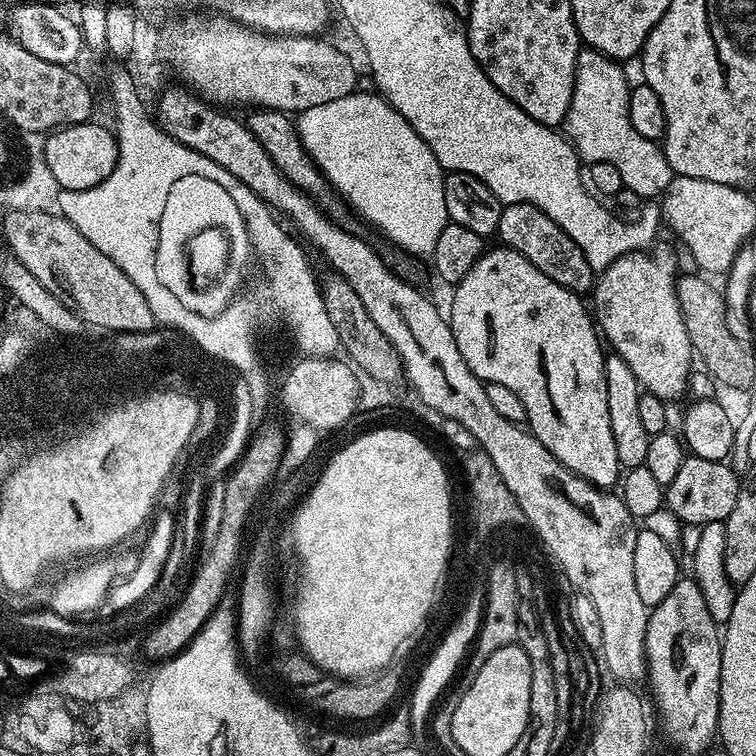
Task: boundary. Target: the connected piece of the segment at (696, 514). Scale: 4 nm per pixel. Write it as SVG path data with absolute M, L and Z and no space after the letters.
M685 455L674 482L666 486L667 511L672 511L682 523L696 524L695 526L725 521L730 510L734 510L734 502L738 502L742 487L741 477L736 477L736 472L730 465L723 460Z

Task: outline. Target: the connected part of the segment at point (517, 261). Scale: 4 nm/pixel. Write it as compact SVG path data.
M489 247L484 255L478 258L478 262L474 262L470 274L466 274L466 278L462 278L459 284L455 285L453 292L456 293L452 296L452 313L449 311L446 319L452 326L454 342L458 342L458 354L462 354L466 366L470 366L470 370L478 379L484 381L485 384L506 386L506 390L512 391L521 400L522 406L526 406L528 431L538 438L538 442L542 442L542 446L546 446L546 450L550 450L550 454L554 454L554 458L558 458L558 462L562 462L574 474L578 474L596 488L611 489L621 479L622 465L618 462L618 449L614 447L614 430L610 430L610 406L606 406L606 370L604 369L606 352L602 347L602 337L594 323L593 313L585 301L584 304L580 301L583 299L577 293L566 290L566 286L558 286L554 278L546 278L546 274L542 274L542 270L538 270L538 266L530 262L530 258L518 254L518 250L513 248L495 247Z

